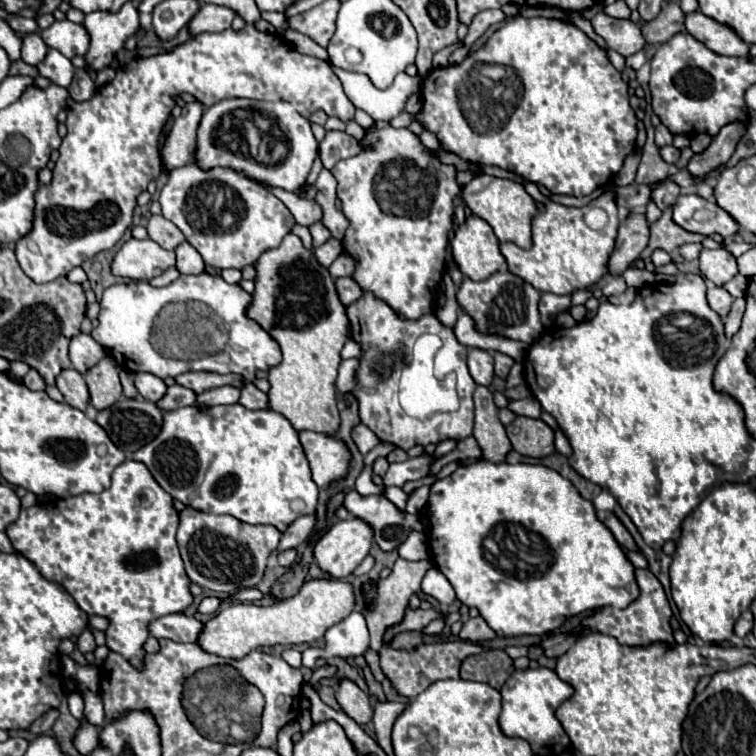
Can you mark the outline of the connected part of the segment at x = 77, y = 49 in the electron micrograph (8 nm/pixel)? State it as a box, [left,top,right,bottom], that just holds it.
[40,19,90,59]

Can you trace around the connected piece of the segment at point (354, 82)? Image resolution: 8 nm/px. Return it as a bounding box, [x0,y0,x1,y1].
[334,69,422,123]

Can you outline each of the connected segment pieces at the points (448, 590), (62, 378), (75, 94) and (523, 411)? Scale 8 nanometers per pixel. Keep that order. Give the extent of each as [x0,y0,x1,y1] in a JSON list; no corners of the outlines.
[[422,567,456,605],[56,369,88,411],[70,69,96,101],[508,397,542,419]]

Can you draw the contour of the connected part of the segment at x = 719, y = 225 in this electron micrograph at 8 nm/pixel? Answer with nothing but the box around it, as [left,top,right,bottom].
[672,195,738,237]

